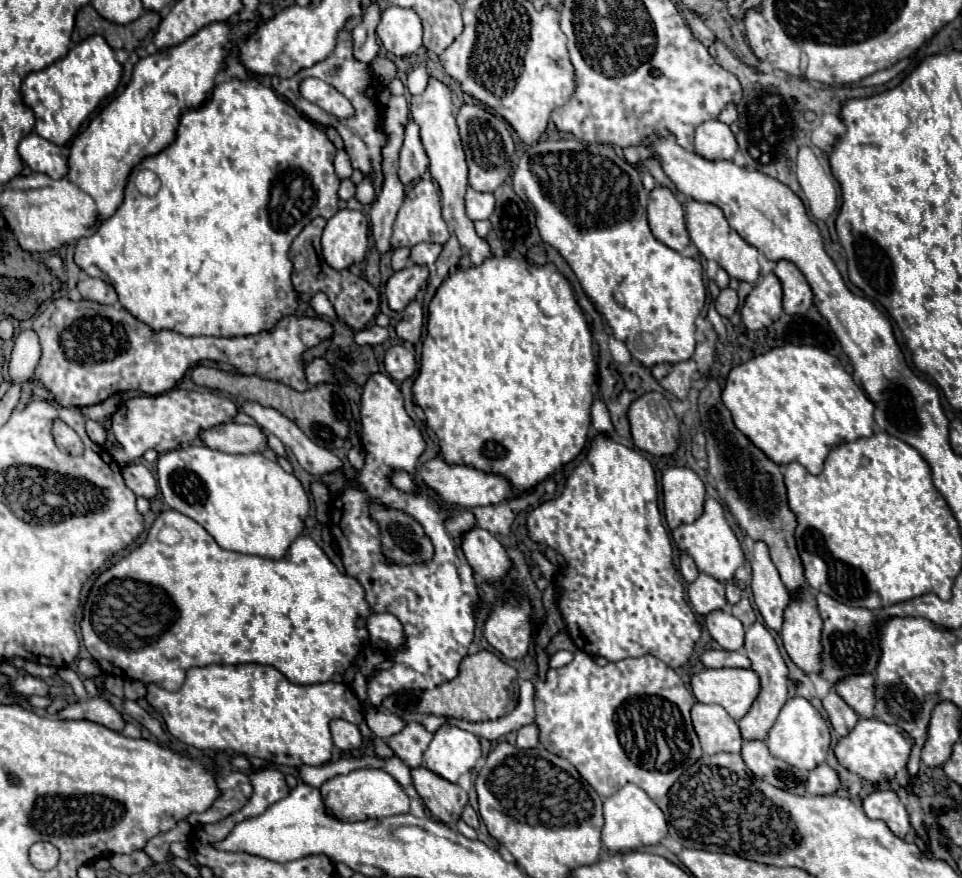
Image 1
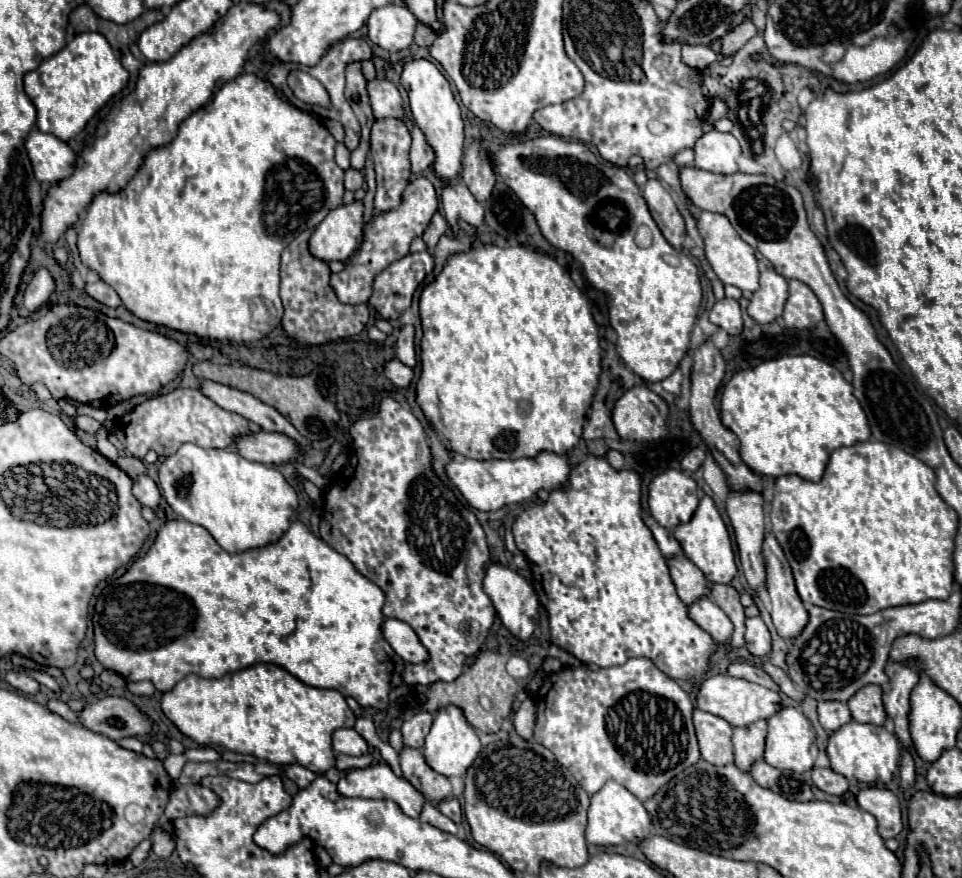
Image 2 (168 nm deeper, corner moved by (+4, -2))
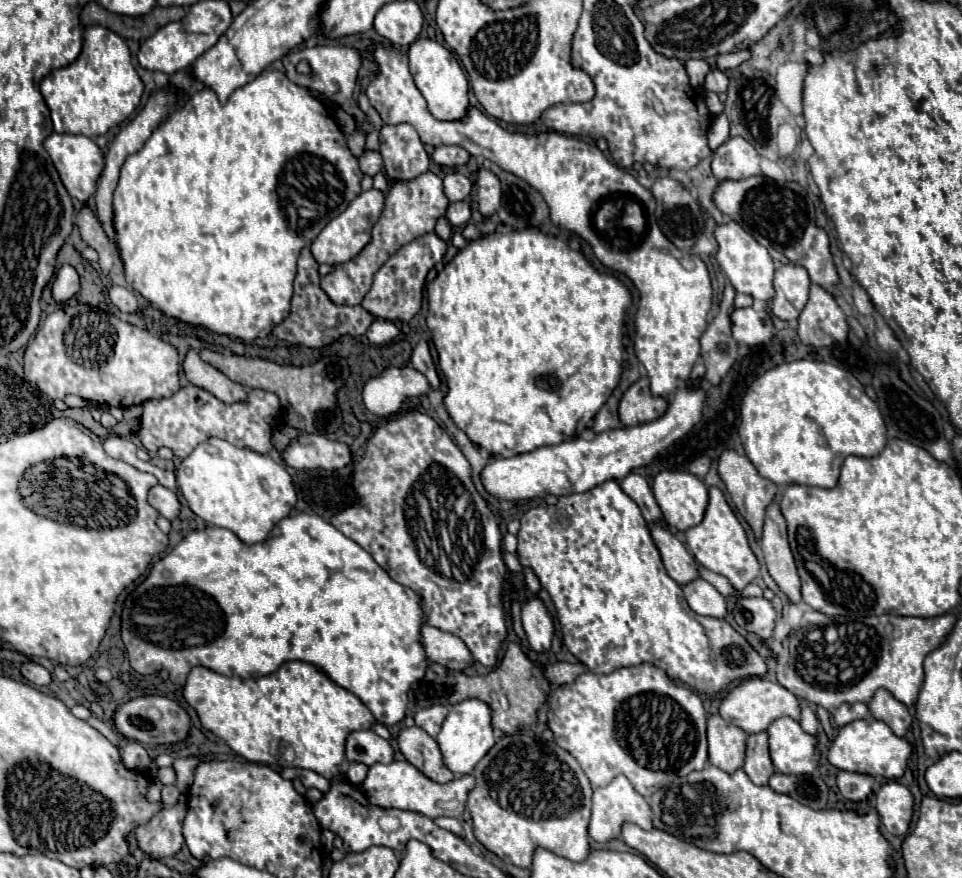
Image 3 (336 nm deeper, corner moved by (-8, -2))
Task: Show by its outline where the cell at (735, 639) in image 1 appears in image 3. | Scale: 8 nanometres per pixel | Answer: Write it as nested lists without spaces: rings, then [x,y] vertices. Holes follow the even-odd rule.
[[[694,578],[692,582],[684,584],[682,590],[694,612],[698,612],[702,616],[714,616],[714,618],[726,616],[724,596],[710,582],[706,582],[702,578]]]

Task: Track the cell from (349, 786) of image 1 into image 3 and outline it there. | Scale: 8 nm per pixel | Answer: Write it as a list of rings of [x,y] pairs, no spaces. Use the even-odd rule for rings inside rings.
[[[394,760],[390,764],[374,764],[374,766],[370,766],[366,780],[362,782],[362,790],[374,806],[410,810],[410,812],[424,814],[432,820],[438,816],[460,818],[464,814],[466,796],[472,788],[474,788],[474,776],[472,774],[456,776],[454,780],[450,780],[446,784],[438,784],[438,782],[430,780],[428,776],[424,776],[416,766],[412,766],[406,760],[402,760],[402,762]]]

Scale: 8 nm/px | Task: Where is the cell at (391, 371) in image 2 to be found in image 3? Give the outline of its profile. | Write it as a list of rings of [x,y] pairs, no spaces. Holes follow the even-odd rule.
[[[390,366],[382,374],[366,382],[362,390],[362,401],[370,412],[378,416],[390,416],[400,410],[406,398],[424,396],[428,394],[428,390],[430,384],[426,376],[422,376],[412,366],[406,368]]]

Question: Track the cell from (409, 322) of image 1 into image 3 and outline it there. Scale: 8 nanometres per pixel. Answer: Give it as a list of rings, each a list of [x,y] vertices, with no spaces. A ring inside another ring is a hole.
[[[424,340],[418,342],[418,346],[414,348],[410,362],[412,362],[412,366],[414,366],[418,372],[422,372],[422,374],[428,378],[428,382],[430,382],[430,386],[432,386],[434,390],[440,390],[440,378],[438,378],[438,372],[436,372],[436,366],[434,366],[434,362],[432,362],[428,344],[426,344]]]

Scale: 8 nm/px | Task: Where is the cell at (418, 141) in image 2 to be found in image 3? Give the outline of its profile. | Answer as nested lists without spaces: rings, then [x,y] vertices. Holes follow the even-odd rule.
[[[438,146],[434,150],[434,162],[442,166],[462,166],[470,160],[470,152],[460,148],[460,146]]]

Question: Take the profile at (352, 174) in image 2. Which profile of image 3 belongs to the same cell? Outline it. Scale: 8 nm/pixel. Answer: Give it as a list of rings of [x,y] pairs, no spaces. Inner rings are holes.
[[[364,150],[358,160],[360,160],[360,170],[368,176],[374,176],[382,170],[382,156],[378,150]]]

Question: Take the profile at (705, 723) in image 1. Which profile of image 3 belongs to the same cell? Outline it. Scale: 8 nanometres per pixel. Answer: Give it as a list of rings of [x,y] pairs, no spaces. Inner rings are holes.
[[[718,714],[708,718],[708,760],[720,770],[732,774],[744,764],[748,734],[728,724]]]

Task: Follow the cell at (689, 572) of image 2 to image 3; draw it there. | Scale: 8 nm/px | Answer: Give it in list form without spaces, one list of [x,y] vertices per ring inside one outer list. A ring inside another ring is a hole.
[[[648,524],[648,530],[650,530],[650,536],[652,536],[656,548],[660,550],[666,572],[678,584],[686,584],[686,582],[698,578],[698,564],[696,564],[694,556],[684,548],[684,544],[676,536],[672,536],[660,524]]]

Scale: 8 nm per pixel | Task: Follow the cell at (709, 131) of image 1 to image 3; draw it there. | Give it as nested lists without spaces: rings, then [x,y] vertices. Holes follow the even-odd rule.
[[[740,136],[728,138],[714,152],[712,172],[720,182],[744,180],[744,178],[756,176],[760,174],[760,154],[748,140]]]

